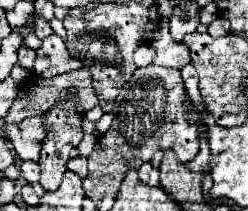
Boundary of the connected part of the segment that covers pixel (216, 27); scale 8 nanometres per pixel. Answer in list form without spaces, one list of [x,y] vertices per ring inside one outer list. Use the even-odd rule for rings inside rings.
[[[218,16],[208,25],[207,32],[215,39],[227,35],[230,33],[230,22],[222,16]]]

